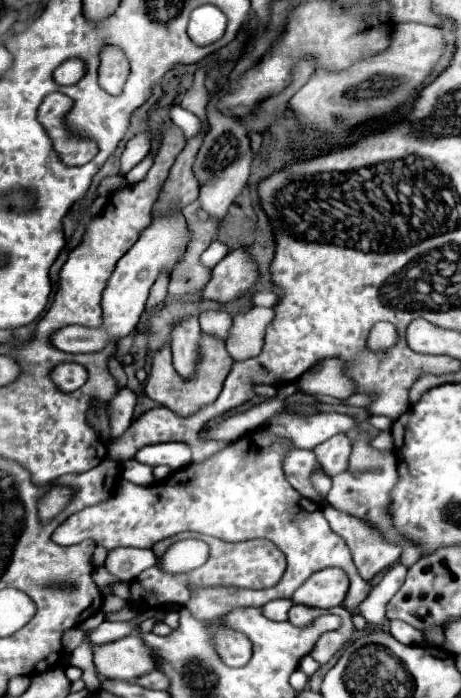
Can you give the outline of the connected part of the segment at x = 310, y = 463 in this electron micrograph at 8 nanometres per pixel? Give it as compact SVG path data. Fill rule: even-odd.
M289 450L285 460L283 460L283 472L287 482L305 498L313 500L313 502L323 502L321 496L317 496L317 492L313 492L313 486L309 484L309 472L313 472L317 458L313 456L313 452L305 452L305 450Z

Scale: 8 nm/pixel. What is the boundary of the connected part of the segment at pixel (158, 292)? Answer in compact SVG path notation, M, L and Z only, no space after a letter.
M159 274L157 282L151 288L151 294L149 294L149 300L147 300L147 310L153 310L155 306L159 306L167 298L167 284L169 284L169 276Z

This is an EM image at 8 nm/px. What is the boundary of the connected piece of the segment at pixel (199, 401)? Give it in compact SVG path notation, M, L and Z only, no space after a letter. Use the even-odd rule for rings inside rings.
M201 332L201 344L199 344L199 362L197 362L197 372L189 378L183 378L175 372L173 362L171 362L171 346L163 344L159 350L153 352L153 362L151 362L151 374L147 378L147 396L151 400L155 400L157 404L169 408L171 412L175 412L181 418L193 416L195 412L199 412L203 406L211 404L217 400L217 396L221 394L223 382L233 366L233 358L225 352L225 340Z

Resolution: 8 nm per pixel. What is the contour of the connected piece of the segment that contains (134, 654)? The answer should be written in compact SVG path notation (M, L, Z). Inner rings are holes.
M135 634L105 646L93 646L93 662L97 662L99 674L127 682L159 670L153 650Z

